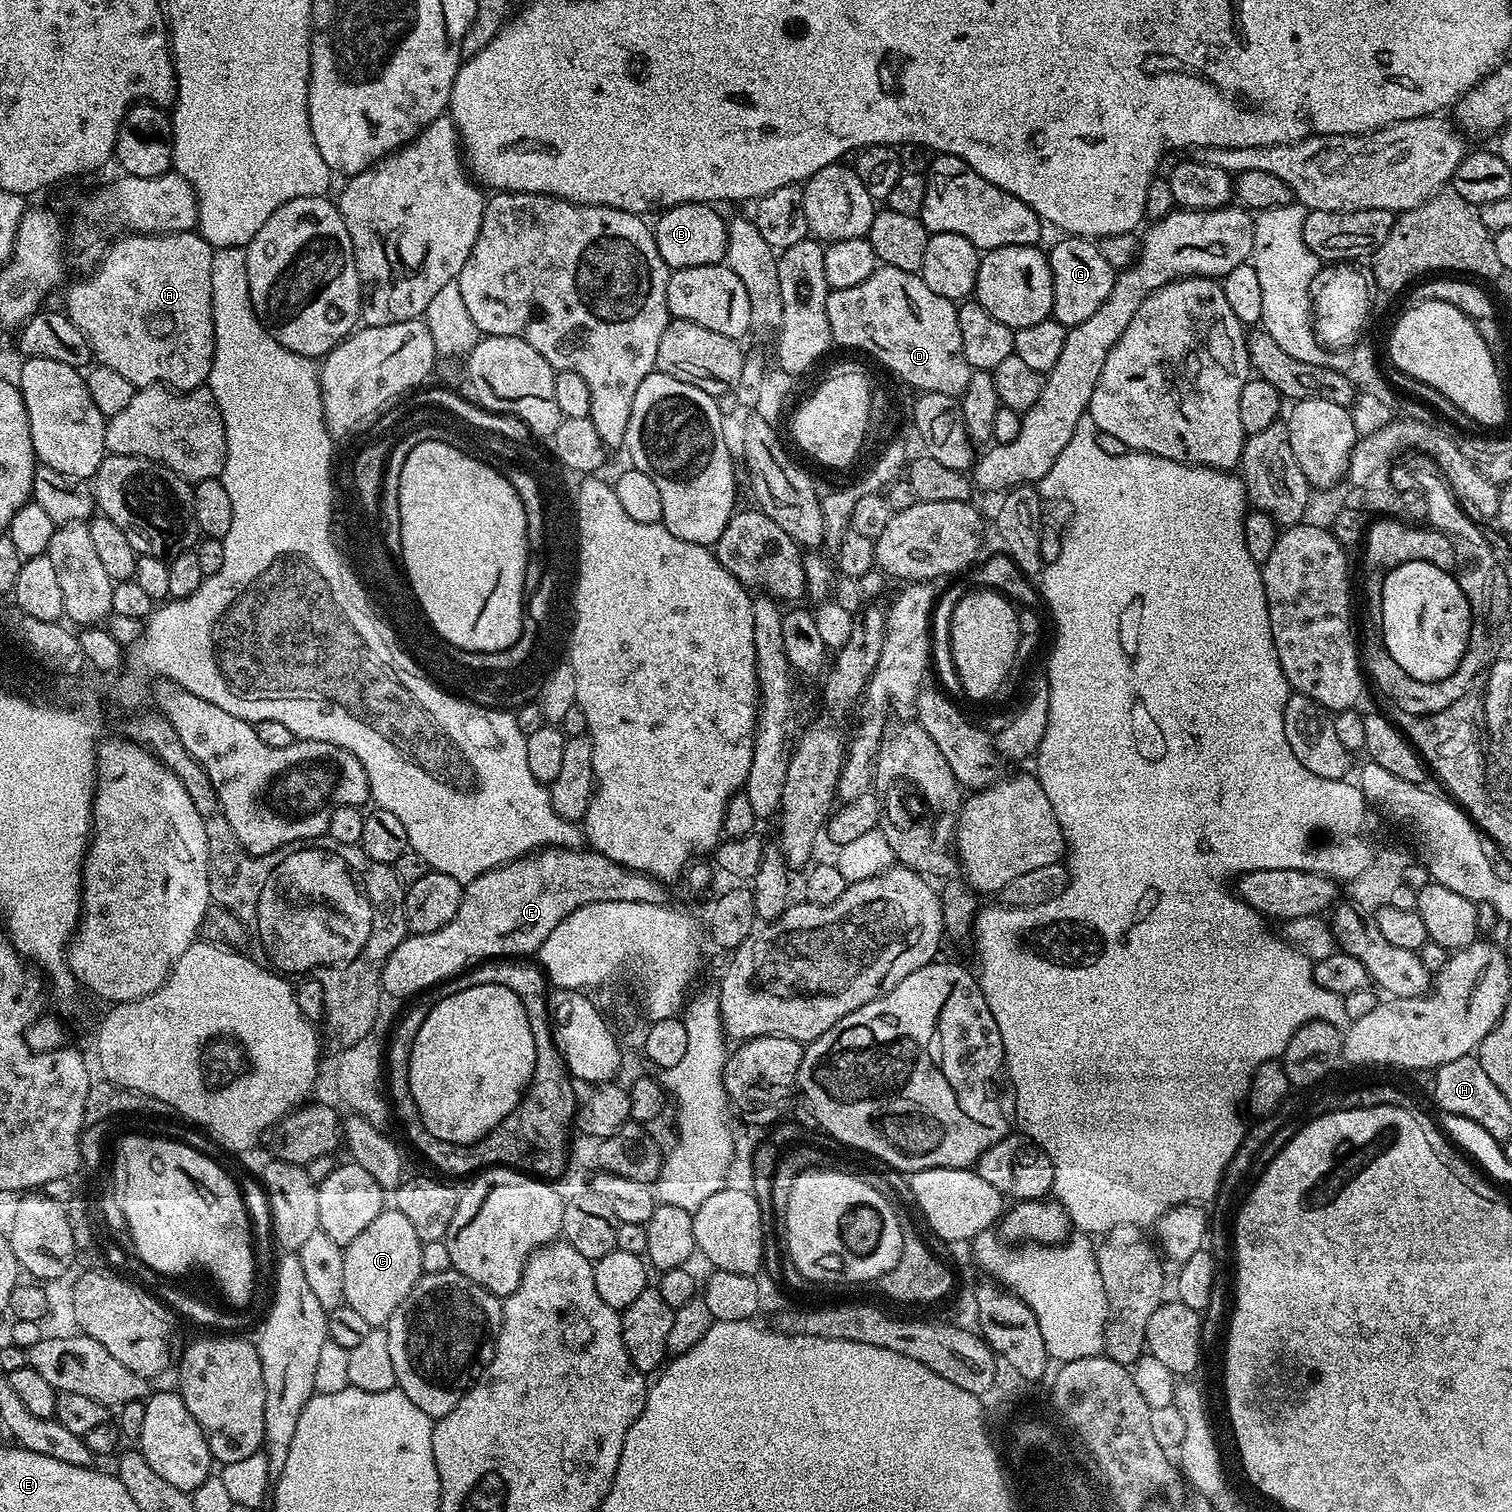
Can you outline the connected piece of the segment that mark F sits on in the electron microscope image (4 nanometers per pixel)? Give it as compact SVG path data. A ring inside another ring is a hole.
M542 848L521 856L519 860L510 860L499 868L491 868L486 874L467 881L458 914L454 914L454 918L450 918L450 922L446 922L442 930L434 930L421 936L409 934L386 958L380 971L381 989L387 995L389 992L392 996L416 996L427 988L435 989L445 980L459 976L465 968L479 961L501 956L524 958L529 955L527 952L539 953L550 930L554 930L554 926L558 926L562 918L574 914L574 910L587 904L622 902L625 905L638 902L664 906L669 903L669 885L665 881L630 870L595 850L584 851L575 848Z

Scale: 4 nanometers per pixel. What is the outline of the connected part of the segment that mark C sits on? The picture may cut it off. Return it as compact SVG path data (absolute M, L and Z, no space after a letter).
M385 1210L344 1248L346 1267L342 1269L344 1303L358 1313L370 1326L379 1328L387 1325L388 1319L398 1310L398 1306L410 1294L410 1290L420 1281L422 1250L414 1226L406 1219L406 1214L395 1210Z

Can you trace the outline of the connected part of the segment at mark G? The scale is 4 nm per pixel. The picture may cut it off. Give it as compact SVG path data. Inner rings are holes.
M1065 235L1060 239L1064 240L1058 241L1046 252L1054 286L1051 319L1070 329L1075 324L1086 322L1086 318L1090 318L1090 314L1094 314L1094 310L1110 298L1118 272L1110 266L1110 262L1106 262L1106 258L1102 258L1099 243L1082 236Z

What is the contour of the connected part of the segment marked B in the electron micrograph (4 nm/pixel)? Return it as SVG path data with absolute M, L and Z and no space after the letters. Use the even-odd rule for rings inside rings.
M679 204L663 209L655 217L654 235L658 254L662 254L662 262L666 262L669 270L710 266L723 261L728 241L728 225L725 217L720 217L716 210L710 204Z

